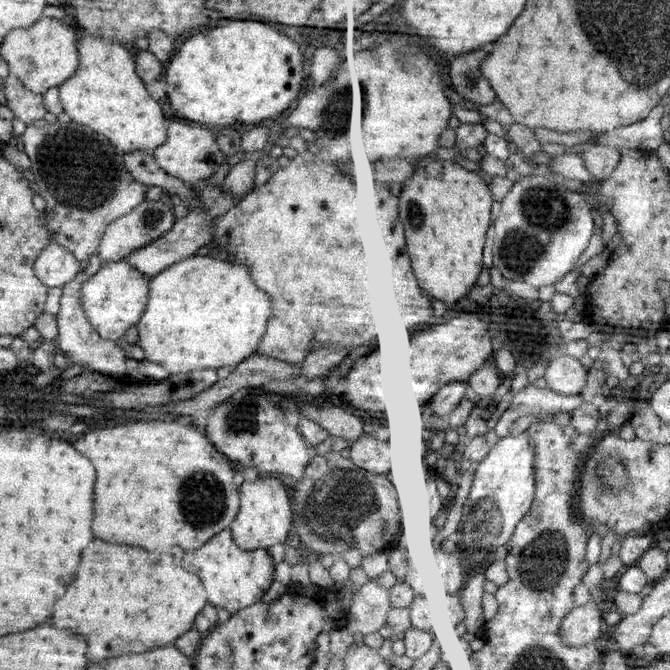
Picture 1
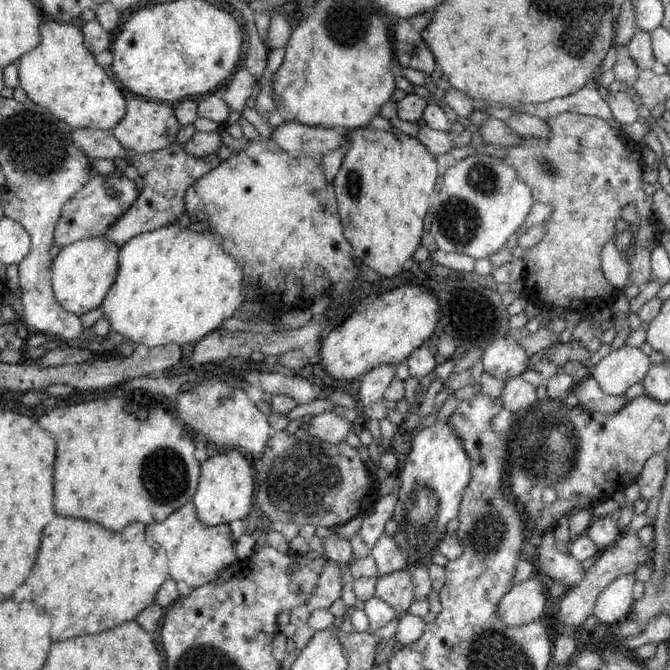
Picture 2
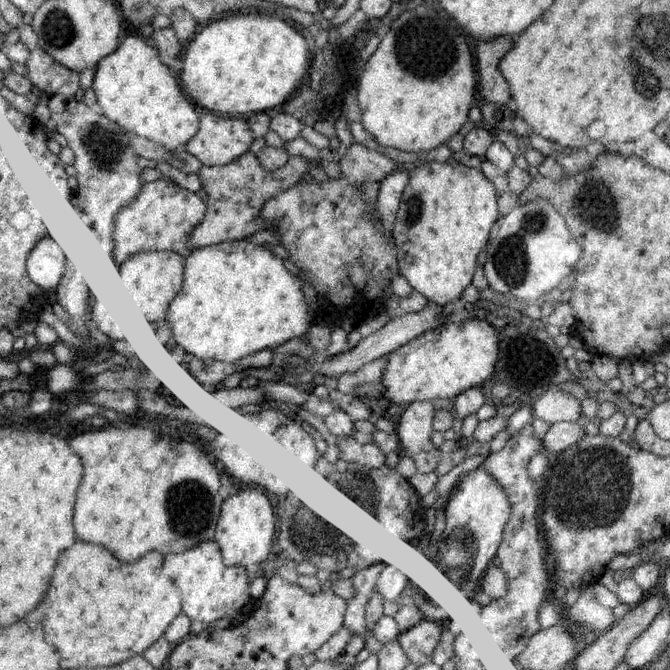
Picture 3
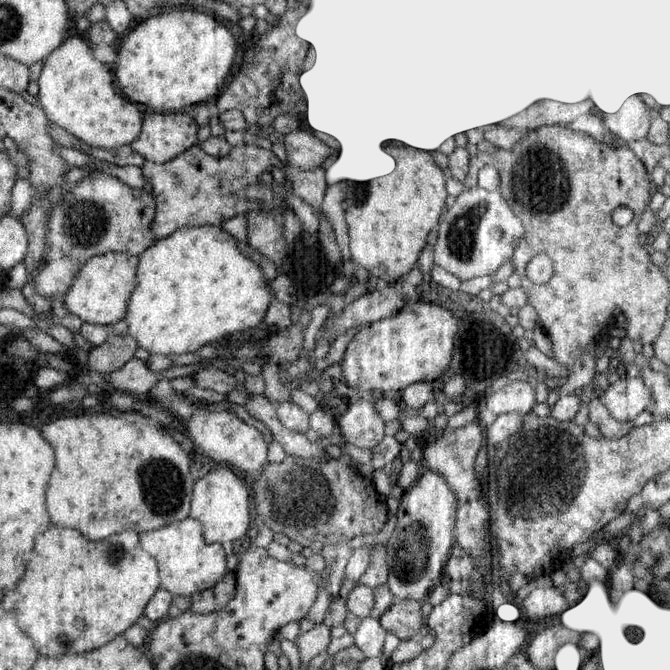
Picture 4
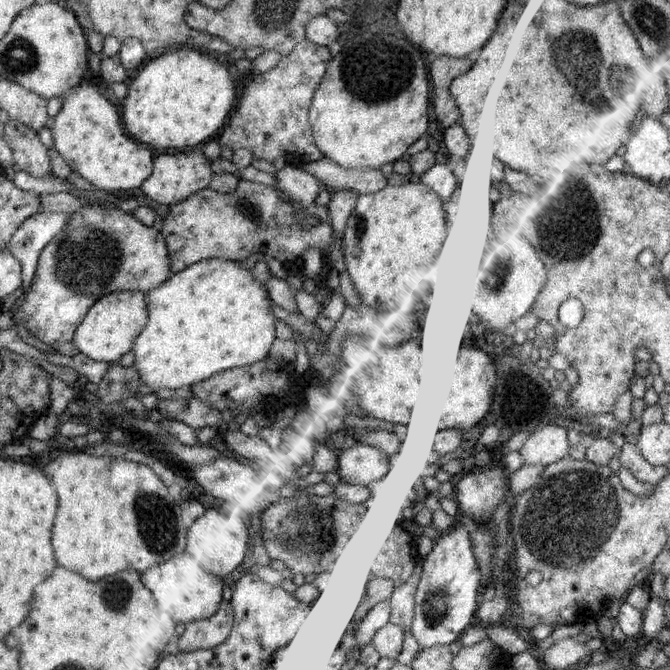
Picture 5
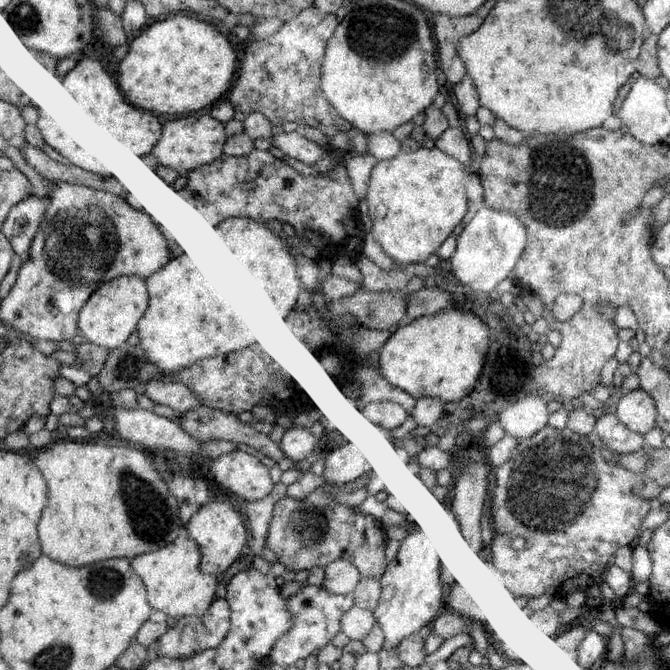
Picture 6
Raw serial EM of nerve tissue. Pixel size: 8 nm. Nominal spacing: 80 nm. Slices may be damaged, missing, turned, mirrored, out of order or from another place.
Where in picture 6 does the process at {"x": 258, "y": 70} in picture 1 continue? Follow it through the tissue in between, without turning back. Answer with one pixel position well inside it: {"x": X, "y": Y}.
{"x": 178, "y": 67}

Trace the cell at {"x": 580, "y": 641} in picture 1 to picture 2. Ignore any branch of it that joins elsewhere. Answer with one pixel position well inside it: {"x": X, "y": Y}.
{"x": 526, "y": 603}

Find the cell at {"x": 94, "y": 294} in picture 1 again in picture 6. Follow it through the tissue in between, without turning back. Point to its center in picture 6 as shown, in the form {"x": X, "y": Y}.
{"x": 112, "y": 313}

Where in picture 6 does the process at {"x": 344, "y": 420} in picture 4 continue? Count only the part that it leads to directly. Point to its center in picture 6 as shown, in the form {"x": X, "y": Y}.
{"x": 346, "y": 463}

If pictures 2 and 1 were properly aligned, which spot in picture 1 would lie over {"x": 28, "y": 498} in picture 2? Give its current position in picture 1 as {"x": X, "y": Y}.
{"x": 63, "y": 522}

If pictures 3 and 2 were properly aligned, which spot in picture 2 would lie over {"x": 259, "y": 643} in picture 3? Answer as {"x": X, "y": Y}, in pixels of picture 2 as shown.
{"x": 246, "y": 603}

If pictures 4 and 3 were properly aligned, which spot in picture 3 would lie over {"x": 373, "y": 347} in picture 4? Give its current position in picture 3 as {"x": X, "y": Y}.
{"x": 421, "y": 358}

